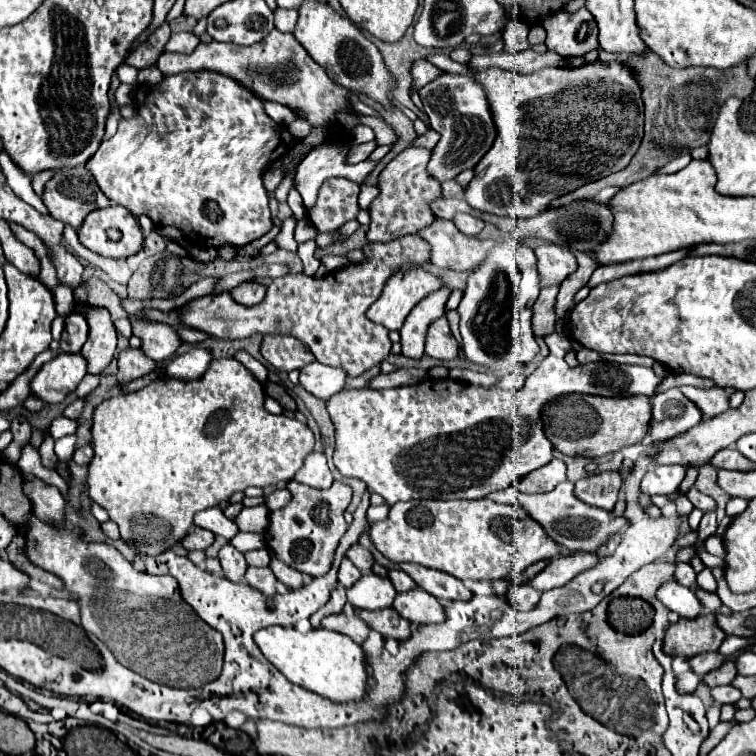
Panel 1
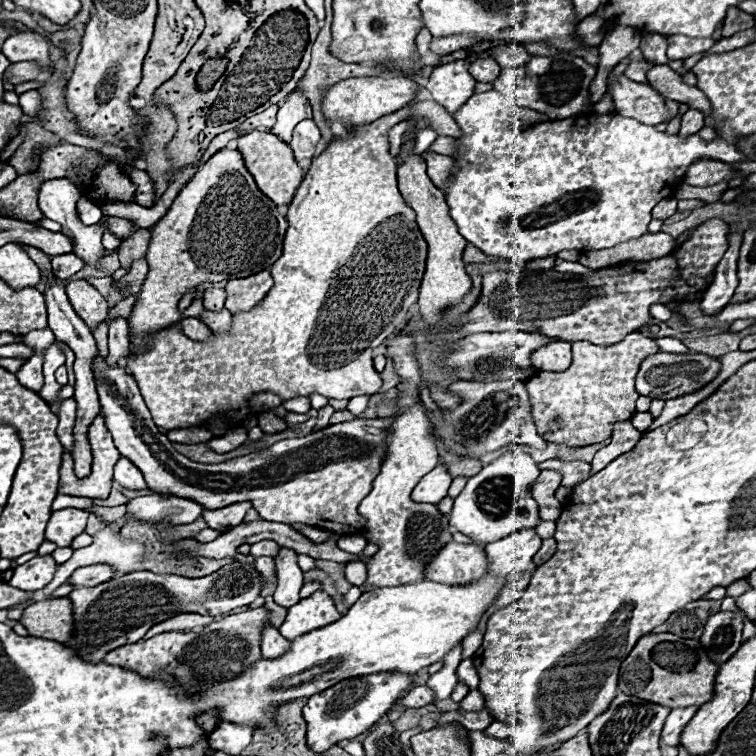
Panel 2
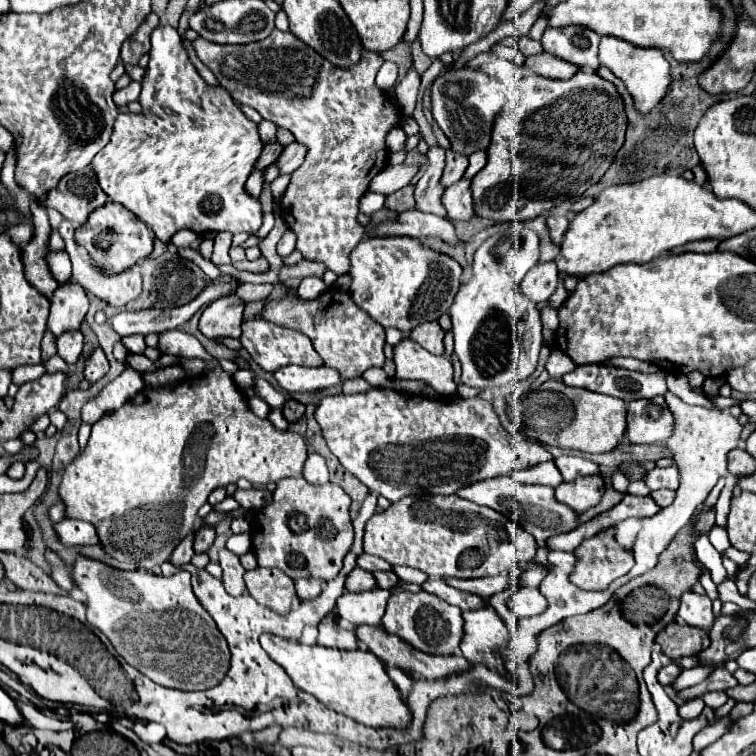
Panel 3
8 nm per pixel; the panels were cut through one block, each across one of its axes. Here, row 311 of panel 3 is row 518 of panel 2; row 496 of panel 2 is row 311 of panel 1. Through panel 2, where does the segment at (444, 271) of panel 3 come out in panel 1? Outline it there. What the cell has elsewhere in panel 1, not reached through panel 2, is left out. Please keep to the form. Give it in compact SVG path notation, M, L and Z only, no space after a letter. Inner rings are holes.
M418 266L394 272L380 298L366 310L366 318L388 330L400 330L410 310L426 298L426 294L432 294L442 286L444 282L440 276L434 276Z

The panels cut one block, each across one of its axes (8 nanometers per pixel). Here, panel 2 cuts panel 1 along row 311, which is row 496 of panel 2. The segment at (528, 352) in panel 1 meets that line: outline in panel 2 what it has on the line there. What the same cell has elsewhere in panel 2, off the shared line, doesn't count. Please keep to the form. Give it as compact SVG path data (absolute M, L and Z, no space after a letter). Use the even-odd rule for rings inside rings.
M510 450L498 460L484 466L474 478L468 480L466 488L456 496L454 508L450 512L450 524L476 540L478 544L488 544L498 538L506 538L508 534L530 528L538 524L538 504L534 502L530 488L540 474L538 464L526 454L518 450Z

